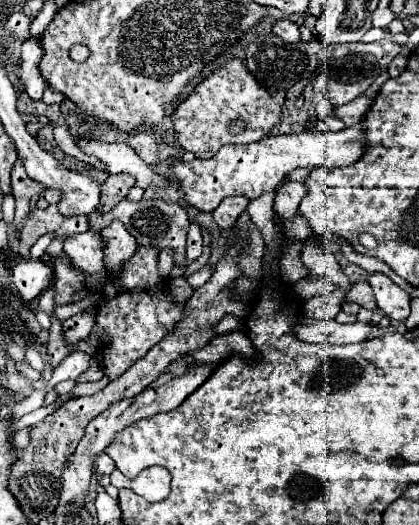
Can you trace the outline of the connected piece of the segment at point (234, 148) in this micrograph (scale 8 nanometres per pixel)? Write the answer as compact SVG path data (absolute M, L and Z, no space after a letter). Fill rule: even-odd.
M363 125L347 127L339 133L303 131L297 135L265 135L263 139L247 145L223 145L211 159L195 159L191 163L171 161L171 175L177 183L177 191L185 201L199 211L215 211L221 199L231 195L243 195L257 199L267 191L275 191L285 173L297 167L345 167L359 159L363 153Z

